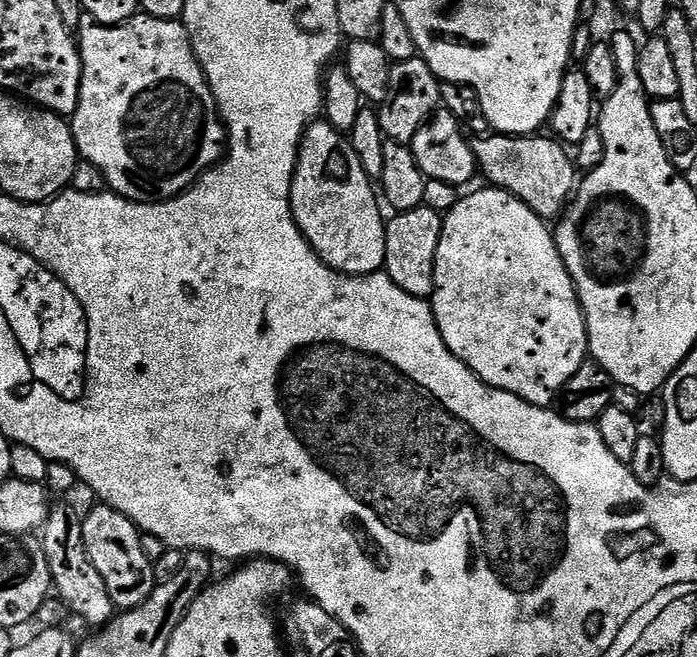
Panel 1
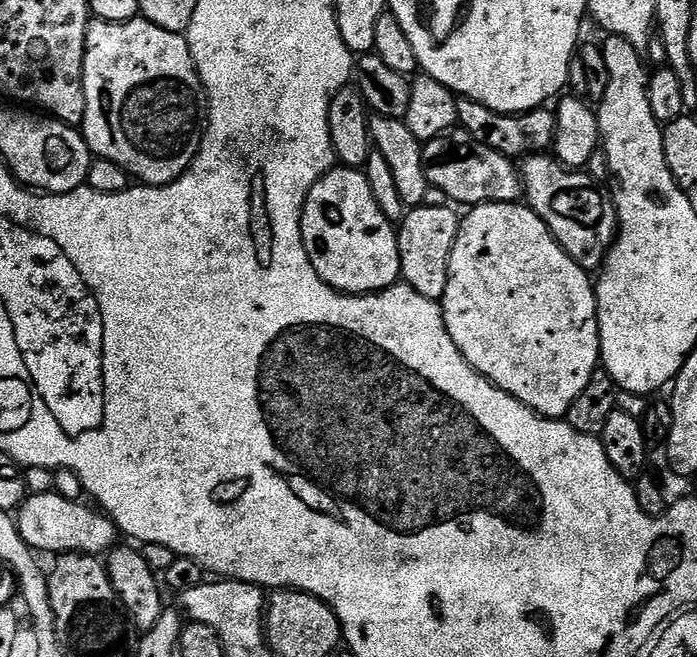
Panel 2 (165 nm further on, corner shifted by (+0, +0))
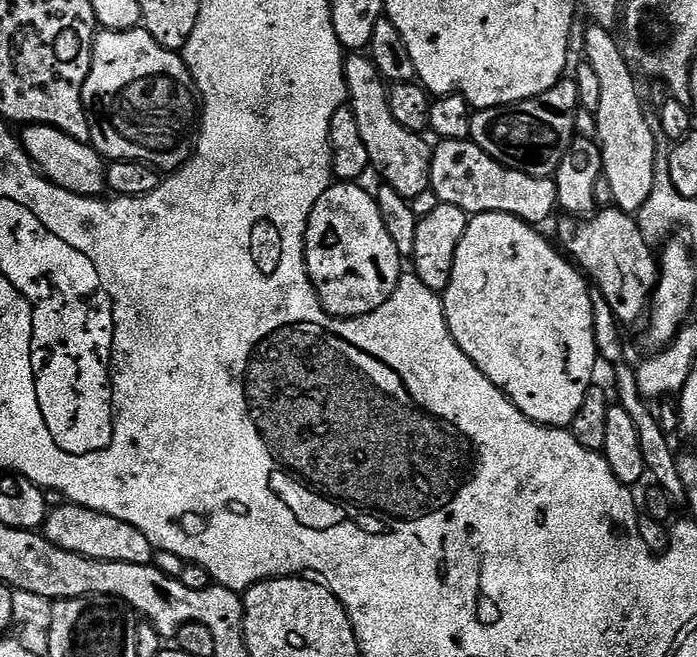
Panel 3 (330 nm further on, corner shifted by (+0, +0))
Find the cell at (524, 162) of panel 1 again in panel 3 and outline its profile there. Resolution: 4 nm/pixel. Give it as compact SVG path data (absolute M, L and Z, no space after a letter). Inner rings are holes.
M615 206L607 207L601 207L594 218L564 218L568 220L557 226L556 236L560 239L559 247L575 261L579 271L594 287L602 290L616 319L627 326L640 315L641 319L649 307L652 293L656 290L658 260L653 245L642 238L639 223L629 213L621 212Z

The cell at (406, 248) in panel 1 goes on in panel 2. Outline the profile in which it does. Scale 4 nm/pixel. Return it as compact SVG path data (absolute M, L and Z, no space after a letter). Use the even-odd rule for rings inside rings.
M426 206L405 211L398 224L398 254L400 255L400 274L403 283L410 285L422 298L443 301L448 281L450 254L454 250L454 242L458 238L461 217L456 216L457 209L449 206Z

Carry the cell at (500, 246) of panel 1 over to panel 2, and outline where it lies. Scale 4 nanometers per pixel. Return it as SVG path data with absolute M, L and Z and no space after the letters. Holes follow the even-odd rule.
M520 202L511 204L477 204L463 213L458 230L458 238L454 242L454 250L450 254L450 266L448 267L448 281L446 282L446 294L442 301L444 309L444 321L446 330L458 346L462 358L471 366L479 376L484 376L496 388L500 388L507 396L512 396L531 408L537 416L550 420L559 420L567 417L574 398L586 390L586 382L598 371L600 364L600 331L598 330L598 318L596 317L596 289L594 280L585 269L578 267L572 257L568 256L562 246L550 234L546 222L538 218L531 208Z

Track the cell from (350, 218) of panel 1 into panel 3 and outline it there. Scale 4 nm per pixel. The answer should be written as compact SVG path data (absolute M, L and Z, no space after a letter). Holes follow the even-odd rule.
M356 182L333 183L318 198L304 235L304 261L310 282L326 311L341 320L378 310L394 294L402 275L402 257L382 222L377 197L360 187L364 186Z

